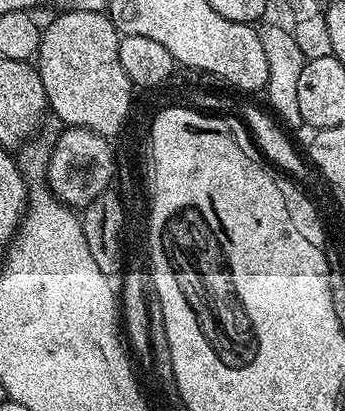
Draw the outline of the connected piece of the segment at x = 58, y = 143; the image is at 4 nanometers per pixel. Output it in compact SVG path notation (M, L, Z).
M67 127L55 141L55 147L47 155L45 181L52 196L74 209L86 208L97 195L108 190L116 174L116 156L112 142L88 129Z

